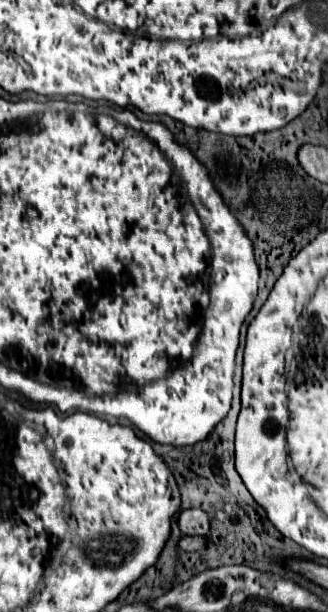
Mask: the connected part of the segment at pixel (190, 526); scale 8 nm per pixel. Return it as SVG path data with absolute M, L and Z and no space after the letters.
M202 509L180 511L176 523L184 535L208 535L208 515Z

